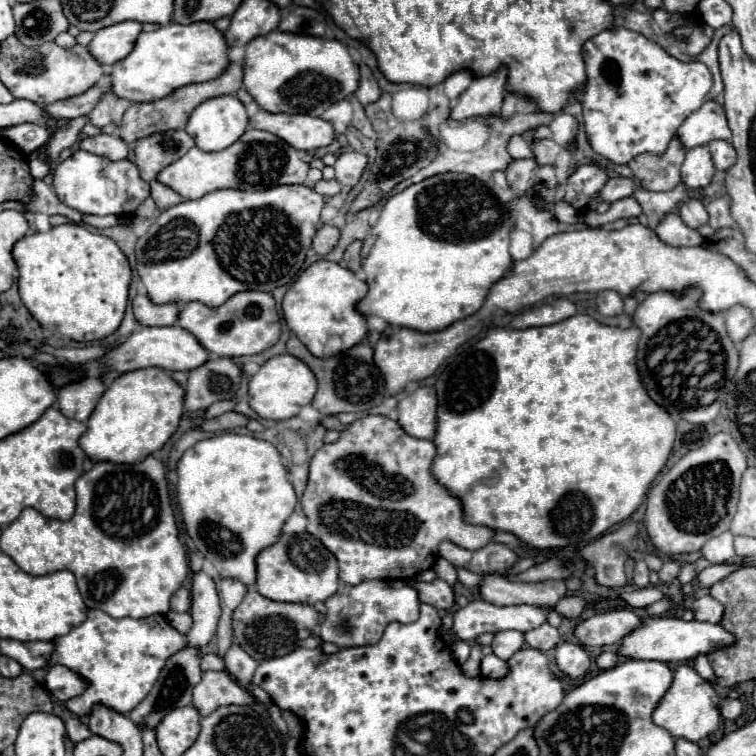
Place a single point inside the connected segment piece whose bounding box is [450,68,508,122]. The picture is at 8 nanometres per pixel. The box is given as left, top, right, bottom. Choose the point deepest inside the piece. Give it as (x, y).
(483, 97)

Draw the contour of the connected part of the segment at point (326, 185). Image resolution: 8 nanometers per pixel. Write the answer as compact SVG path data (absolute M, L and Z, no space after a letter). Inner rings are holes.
M320 180L320 182L314 186L314 190L316 190L318 194L322 194L322 196L334 196L334 194L338 194L338 192L342 190L342 186L340 186L336 180Z

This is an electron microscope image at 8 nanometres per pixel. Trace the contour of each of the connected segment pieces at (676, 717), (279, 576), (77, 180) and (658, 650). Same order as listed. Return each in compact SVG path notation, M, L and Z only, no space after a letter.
M680 664L674 672L672 686L666 696L656 706L652 718L654 724L666 728L674 738L684 738L690 742L698 742L704 736L714 734L720 728L720 698L710 682L706 682L690 664Z
M308 532L302 534L282 534L278 538L278 542L274 542L272 546L268 546L266 550L262 550L256 558L256 584L254 588L276 602L300 602L300 604L316 604L316 602L324 602L328 600L336 590L338 590L338 562L334 558L334 554L330 550L326 550L322 546L322 542L318 538L314 538Z
M78 150L68 160L58 162L54 170L54 190L62 204L82 212L82 214L116 214L116 216L132 216L136 208L150 196L150 186L140 178L138 168L130 160L112 162L108 158Z
M662 616L662 618L646 618L638 630L630 632L620 646L620 654L624 654L626 658L644 658L644 660L658 660L666 664L678 664L678 662L690 662L698 654L710 654L722 650L734 642L736 636L724 630L720 624L698 622L698 620L686 622L680 618Z

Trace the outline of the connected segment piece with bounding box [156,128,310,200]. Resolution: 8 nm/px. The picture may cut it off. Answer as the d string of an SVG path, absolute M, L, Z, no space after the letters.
M248 128L238 142L220 152L204 152L196 146L190 148L178 162L166 166L156 180L178 192L184 200L194 200L220 188L268 190L280 184L304 184L308 170L310 166L300 160L298 150L290 144L270 132Z

